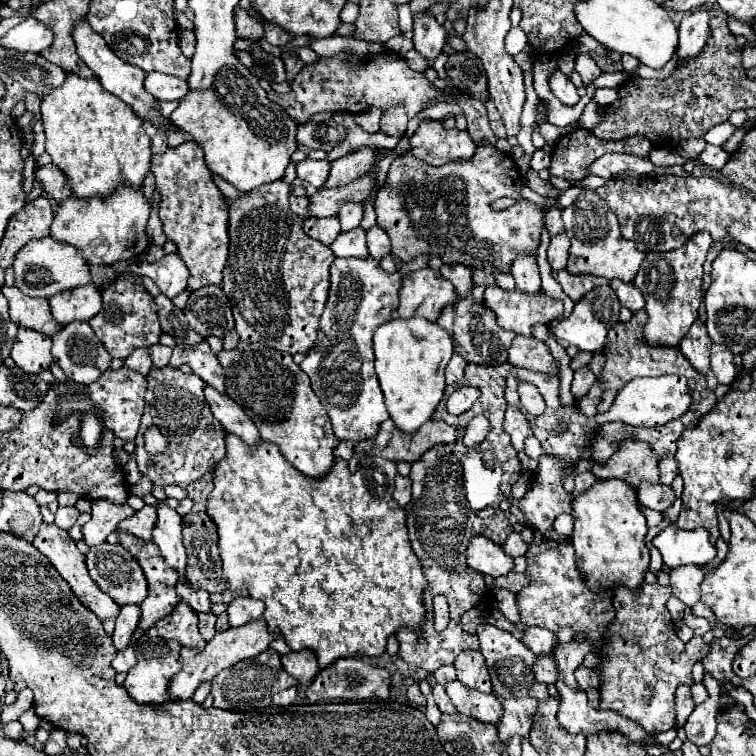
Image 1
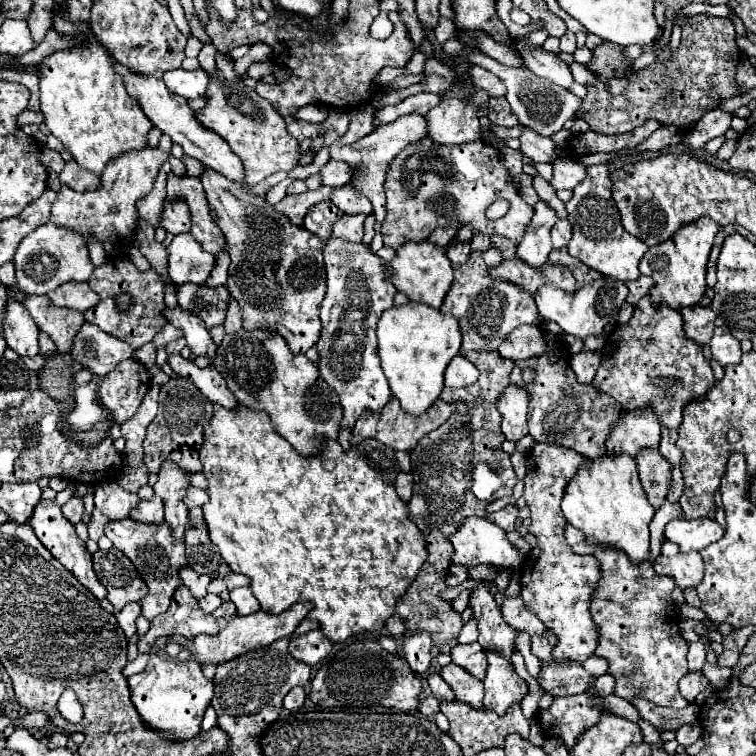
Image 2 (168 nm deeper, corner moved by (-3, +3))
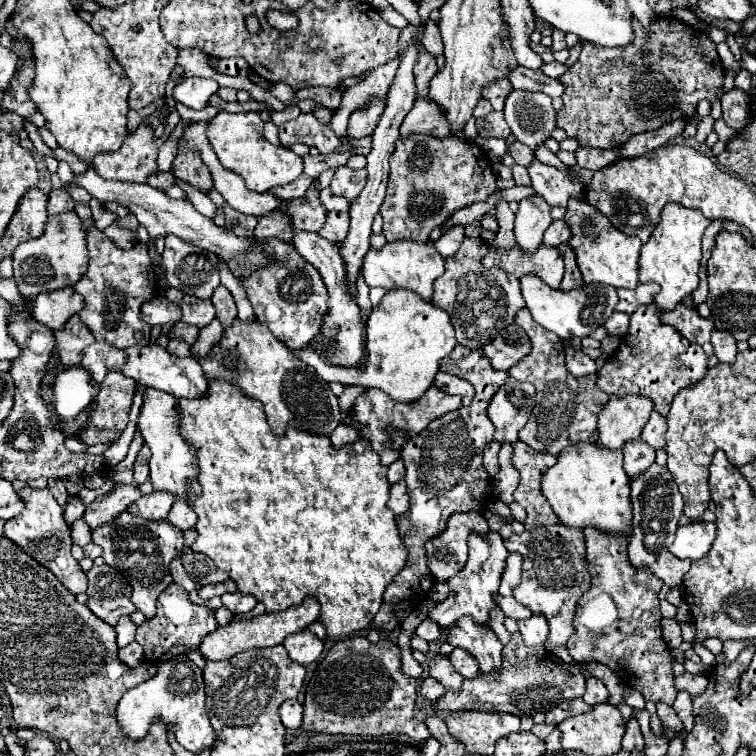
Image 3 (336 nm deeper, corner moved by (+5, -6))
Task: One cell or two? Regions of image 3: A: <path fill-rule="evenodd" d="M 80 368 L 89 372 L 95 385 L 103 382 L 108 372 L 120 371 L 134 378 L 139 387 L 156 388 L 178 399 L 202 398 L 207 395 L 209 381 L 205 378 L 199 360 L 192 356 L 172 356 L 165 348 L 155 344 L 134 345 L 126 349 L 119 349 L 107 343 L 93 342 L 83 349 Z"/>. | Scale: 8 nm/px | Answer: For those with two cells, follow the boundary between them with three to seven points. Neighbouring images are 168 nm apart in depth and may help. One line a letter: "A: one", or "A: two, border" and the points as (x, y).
A: one

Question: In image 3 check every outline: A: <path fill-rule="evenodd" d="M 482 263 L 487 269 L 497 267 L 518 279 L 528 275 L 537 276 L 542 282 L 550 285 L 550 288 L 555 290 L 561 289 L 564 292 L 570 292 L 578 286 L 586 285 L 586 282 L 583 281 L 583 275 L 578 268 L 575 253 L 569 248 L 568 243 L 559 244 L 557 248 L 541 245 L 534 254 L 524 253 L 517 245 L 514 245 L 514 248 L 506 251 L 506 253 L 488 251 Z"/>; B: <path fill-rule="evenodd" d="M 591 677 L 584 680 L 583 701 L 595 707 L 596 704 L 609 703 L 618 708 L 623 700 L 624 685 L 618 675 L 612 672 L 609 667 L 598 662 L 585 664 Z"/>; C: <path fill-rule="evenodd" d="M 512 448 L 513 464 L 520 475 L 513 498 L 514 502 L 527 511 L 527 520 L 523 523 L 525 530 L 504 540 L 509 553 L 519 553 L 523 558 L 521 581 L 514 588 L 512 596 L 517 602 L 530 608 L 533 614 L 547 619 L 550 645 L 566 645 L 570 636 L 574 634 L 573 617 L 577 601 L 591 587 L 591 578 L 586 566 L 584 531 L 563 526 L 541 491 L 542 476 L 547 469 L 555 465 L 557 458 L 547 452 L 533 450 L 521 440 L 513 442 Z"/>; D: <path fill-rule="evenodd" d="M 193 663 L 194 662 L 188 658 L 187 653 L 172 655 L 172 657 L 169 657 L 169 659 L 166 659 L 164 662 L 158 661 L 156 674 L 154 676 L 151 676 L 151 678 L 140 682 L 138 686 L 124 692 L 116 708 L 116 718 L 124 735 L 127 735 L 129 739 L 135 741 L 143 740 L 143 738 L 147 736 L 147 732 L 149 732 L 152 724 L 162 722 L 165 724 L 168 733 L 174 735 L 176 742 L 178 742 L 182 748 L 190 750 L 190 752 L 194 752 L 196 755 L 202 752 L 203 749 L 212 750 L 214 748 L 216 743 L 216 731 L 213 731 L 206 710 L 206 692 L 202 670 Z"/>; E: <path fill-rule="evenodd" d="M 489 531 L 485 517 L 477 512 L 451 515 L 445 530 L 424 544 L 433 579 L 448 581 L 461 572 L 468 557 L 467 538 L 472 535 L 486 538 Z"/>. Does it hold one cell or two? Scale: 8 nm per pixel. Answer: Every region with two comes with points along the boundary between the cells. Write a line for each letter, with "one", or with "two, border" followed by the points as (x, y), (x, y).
A: two, border (557, 248), (563, 263), (561, 288)
B: two, border (591, 676), (596, 677), (606, 687), (608, 692), (607, 702)
C: one
D: one
E: one

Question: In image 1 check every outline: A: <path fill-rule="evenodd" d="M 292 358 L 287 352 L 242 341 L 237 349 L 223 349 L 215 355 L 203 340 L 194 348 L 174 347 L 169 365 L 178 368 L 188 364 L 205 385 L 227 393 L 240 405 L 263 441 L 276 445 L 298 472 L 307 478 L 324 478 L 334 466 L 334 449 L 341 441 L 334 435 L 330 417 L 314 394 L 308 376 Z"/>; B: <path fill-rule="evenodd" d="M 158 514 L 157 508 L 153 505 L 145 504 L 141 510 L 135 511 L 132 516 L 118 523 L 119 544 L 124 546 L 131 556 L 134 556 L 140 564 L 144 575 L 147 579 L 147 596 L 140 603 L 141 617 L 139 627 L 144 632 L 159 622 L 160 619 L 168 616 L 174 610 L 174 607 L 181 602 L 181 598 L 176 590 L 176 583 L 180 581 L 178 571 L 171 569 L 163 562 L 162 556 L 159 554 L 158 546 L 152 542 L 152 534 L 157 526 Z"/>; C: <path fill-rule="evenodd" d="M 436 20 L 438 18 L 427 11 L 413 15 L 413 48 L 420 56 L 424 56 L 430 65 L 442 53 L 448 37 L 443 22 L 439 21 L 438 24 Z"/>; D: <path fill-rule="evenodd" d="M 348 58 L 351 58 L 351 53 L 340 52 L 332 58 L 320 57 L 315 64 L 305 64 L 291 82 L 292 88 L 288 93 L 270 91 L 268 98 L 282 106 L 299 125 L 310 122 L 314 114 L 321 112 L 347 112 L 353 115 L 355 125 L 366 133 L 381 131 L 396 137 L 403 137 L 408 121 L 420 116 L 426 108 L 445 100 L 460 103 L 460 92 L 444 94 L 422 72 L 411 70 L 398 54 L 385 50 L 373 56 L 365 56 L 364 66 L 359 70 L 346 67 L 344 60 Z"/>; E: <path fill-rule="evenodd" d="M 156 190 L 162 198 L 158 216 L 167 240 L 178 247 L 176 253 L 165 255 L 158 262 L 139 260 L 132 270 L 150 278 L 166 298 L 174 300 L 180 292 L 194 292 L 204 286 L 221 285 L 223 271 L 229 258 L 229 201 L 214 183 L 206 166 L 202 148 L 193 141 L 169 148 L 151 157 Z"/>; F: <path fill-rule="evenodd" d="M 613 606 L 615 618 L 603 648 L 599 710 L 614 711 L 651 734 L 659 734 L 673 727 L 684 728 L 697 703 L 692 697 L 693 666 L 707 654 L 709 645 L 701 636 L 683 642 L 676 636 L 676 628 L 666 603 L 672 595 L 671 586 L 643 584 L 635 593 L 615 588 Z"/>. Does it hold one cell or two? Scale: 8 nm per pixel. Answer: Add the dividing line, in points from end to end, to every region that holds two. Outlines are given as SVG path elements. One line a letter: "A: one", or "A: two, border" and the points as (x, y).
A: two, border (217, 355), (216, 357), (223, 367), (225, 375), (226, 392)
B: two, border (119, 531), (131, 533), (144, 541), (151, 541)
C: one
D: two, border (353, 115), (368, 107), (378, 108), (381, 111), (378, 122), (380, 130)
E: two, border (177, 252), (177, 255), (188, 270), (187, 287)
F: two, border (690, 685), (682, 684), (675, 690), (675, 726)

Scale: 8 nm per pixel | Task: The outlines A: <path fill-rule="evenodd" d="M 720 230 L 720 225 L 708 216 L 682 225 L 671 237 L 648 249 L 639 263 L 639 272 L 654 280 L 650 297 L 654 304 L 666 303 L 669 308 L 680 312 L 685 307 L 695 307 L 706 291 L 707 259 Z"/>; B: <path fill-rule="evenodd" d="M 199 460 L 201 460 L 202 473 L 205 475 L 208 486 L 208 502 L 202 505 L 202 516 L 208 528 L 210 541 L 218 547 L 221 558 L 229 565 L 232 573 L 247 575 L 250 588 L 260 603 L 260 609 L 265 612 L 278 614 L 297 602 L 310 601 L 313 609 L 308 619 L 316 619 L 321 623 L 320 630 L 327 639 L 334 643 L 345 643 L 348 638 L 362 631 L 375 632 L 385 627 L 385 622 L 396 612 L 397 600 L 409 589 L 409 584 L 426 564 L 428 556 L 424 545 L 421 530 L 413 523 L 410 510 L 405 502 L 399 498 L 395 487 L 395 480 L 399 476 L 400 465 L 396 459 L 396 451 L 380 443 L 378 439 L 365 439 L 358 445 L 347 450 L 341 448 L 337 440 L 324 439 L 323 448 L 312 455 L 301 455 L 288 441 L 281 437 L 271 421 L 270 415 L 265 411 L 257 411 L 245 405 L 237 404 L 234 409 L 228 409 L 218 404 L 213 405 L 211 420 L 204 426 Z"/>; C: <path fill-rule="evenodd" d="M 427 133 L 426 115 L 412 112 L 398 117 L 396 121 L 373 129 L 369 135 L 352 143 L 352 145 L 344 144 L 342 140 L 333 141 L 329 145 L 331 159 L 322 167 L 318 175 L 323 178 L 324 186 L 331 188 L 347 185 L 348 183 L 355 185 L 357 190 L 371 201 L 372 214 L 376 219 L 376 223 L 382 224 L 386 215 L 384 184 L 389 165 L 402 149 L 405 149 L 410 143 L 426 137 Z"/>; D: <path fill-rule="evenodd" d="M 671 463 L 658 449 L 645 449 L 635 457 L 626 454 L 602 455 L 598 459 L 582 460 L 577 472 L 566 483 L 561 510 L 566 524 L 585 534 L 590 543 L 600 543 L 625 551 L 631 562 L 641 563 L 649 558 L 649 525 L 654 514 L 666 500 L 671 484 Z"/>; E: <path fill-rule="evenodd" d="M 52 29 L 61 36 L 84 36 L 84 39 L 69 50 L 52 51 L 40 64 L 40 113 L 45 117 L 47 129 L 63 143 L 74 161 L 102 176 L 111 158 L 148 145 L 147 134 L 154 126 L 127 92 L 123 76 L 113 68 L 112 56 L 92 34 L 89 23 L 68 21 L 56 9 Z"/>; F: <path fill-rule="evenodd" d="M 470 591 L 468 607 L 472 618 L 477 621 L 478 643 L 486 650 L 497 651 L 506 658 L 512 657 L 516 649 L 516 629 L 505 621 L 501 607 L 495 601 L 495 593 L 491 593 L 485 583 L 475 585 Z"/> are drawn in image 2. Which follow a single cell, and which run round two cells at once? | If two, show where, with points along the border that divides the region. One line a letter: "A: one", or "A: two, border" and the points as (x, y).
A: one
B: one
C: two, border (331, 158), (348, 162), (357, 170), (352, 182)
D: two, border (634, 457), (633, 460), (636, 464), (640, 485), (649, 504), (655, 510)
E: one
F: one

